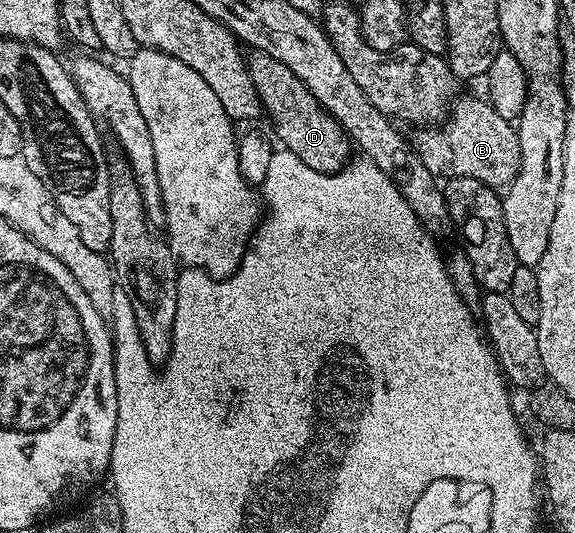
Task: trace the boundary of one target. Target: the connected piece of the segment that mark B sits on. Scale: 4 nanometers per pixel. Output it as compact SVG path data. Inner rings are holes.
M483 98L458 101L453 112L459 116L463 116L463 112L471 112L475 128L471 128L471 132L463 132L463 124L459 124L459 120L451 116L438 130L424 131L427 133L417 143L417 151L425 166L436 174L444 172L444 177L447 178L477 178L477 182L485 182L485 186L496 190L510 188L511 183L519 176L519 164L523 161L519 133L512 121L501 118L493 105Z

